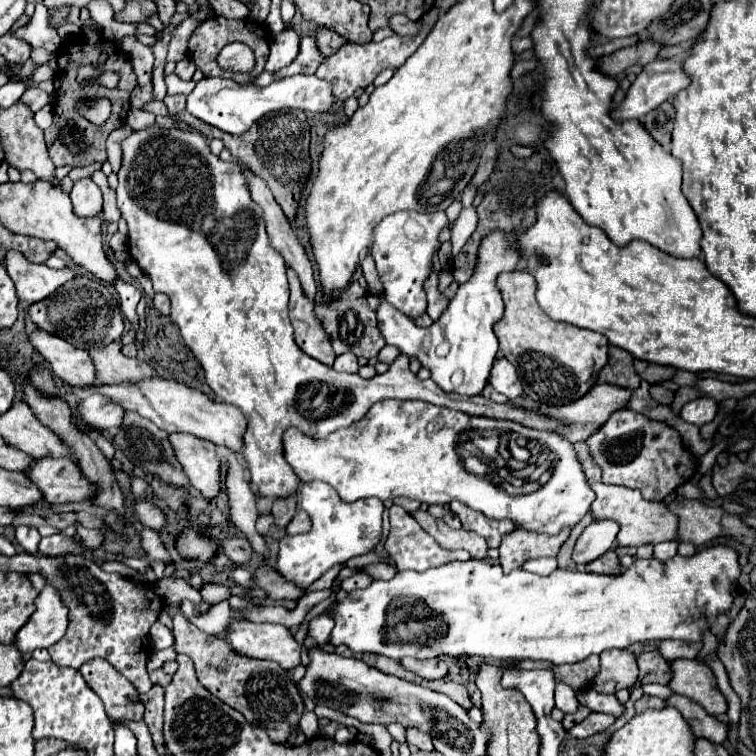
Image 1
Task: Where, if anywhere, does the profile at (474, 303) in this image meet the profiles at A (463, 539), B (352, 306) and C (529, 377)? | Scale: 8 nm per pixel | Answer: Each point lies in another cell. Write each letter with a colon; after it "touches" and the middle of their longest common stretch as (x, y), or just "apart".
A: apart
B: touches (379, 329)
C: touches (503, 304)

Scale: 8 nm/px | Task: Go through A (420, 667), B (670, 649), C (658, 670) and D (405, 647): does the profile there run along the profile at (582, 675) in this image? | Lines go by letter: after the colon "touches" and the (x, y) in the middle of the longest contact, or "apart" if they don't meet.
A: apart
B: apart
C: apart
D: touches (577, 661)

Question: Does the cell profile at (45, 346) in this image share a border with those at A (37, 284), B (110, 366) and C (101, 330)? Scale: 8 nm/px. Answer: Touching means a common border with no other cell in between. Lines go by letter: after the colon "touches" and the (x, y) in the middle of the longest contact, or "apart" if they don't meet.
A: apart
B: touches (92, 366)
C: touches (63, 338)

